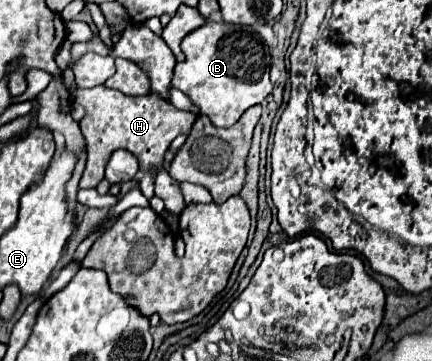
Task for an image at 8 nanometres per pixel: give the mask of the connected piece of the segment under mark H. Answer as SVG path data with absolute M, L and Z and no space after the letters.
M95 86L95 88L77 88L73 92L73 100L79 102L85 108L85 116L81 124L81 132L87 140L87 166L85 172L81 176L79 188L95 188L103 178L105 178L105 166L111 158L111 154L119 148L127 148L129 152L133 152L139 160L139 168L143 174L147 174L149 170L157 170L155 174L155 196L159 196L165 202L165 208L169 212L181 214L181 210L185 208L185 200L179 192L177 182L169 176L167 168L163 166L165 160L165 152L169 148L169 144L179 136L179 134L189 134L191 126L197 118L197 114L187 112L187 110L179 110L175 108L169 100L159 98L159 94L149 92L145 96L123 96L119 90L107 88L103 86Z

